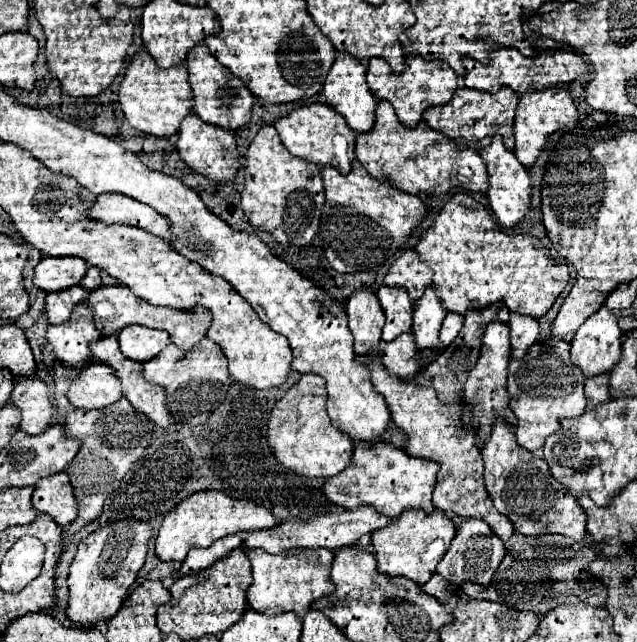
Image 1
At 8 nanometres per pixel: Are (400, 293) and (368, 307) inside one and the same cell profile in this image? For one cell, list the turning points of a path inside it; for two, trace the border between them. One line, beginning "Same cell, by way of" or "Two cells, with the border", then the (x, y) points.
Two cells, with the border (375, 291), (376, 298), (386, 317), (385, 326), (382, 330), (382, 343)

